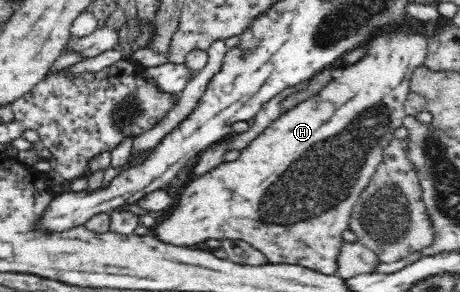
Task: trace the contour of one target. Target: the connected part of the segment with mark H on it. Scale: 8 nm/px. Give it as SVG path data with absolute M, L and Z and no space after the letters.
M408 23L405 25L393 25L381 34L374 36L366 45L365 55L354 65L345 66L339 73L332 78L329 83L323 86L314 96L307 98L305 101L298 103L292 109L281 114L274 120L262 133L241 149L240 156L234 161L223 161L216 165L211 171L205 171L203 175L199 175L191 179L181 193L179 203L173 205L167 212L167 217L157 224L153 229L154 234L161 241L169 244L184 246L189 248L196 243L203 243L206 239L233 239L241 240L249 243L254 249L265 255L268 263L271 264L287 264L297 265L303 268L312 269L315 272L323 273L323 275L331 276L337 272L338 256L342 246L341 233L347 231L349 221L355 202L359 199L361 192L370 184L377 166L383 163L383 151L389 145L389 141L393 139L395 129L401 127L406 115L404 103L410 91L410 79L415 69L420 65L424 65L424 59L428 50L428 38L425 37Z

